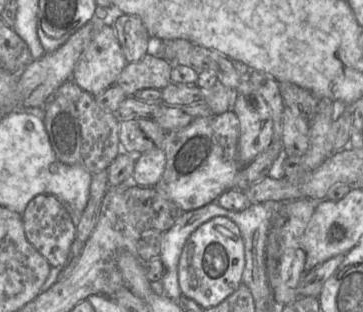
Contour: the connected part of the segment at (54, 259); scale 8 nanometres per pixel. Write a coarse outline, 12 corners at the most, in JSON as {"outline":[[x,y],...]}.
{"outline":[[54,195],[35,196],[22,213],[27,240],[63,268],[76,226]]}

